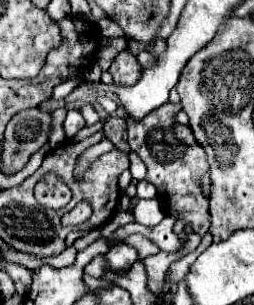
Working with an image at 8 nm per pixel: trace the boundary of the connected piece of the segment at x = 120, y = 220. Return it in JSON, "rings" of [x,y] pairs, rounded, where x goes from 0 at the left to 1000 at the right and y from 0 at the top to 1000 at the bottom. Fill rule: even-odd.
{"rings":[[[472,689],[472,695],[457,695],[402,748],[394,748],[394,761],[402,761],[402,774],[433,774],[465,741],[480,741],[480,734],[504,734],[504,728],[520,728],[528,721],[528,708],[520,708],[520,695],[488,695],[488,689]]]}

